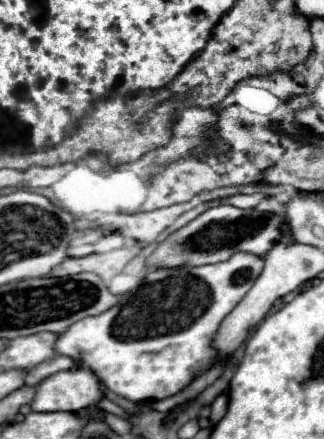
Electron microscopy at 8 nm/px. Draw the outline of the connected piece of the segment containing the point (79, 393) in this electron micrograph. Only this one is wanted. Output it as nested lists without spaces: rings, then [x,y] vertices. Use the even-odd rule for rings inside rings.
[[[79,367],[77,371],[59,371],[45,377],[37,387],[31,411],[79,411],[99,403],[101,399],[103,391],[99,377],[91,369]]]

